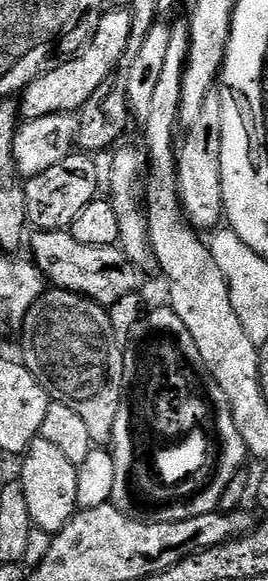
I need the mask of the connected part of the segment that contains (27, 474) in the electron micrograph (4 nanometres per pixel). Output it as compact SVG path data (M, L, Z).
M40 437L30 444L21 461L19 482L27 497L27 510L31 512L31 521L38 532L46 531L46 536L52 537L62 531L79 510L77 467L67 461L66 455L56 445L51 445L51 441Z

